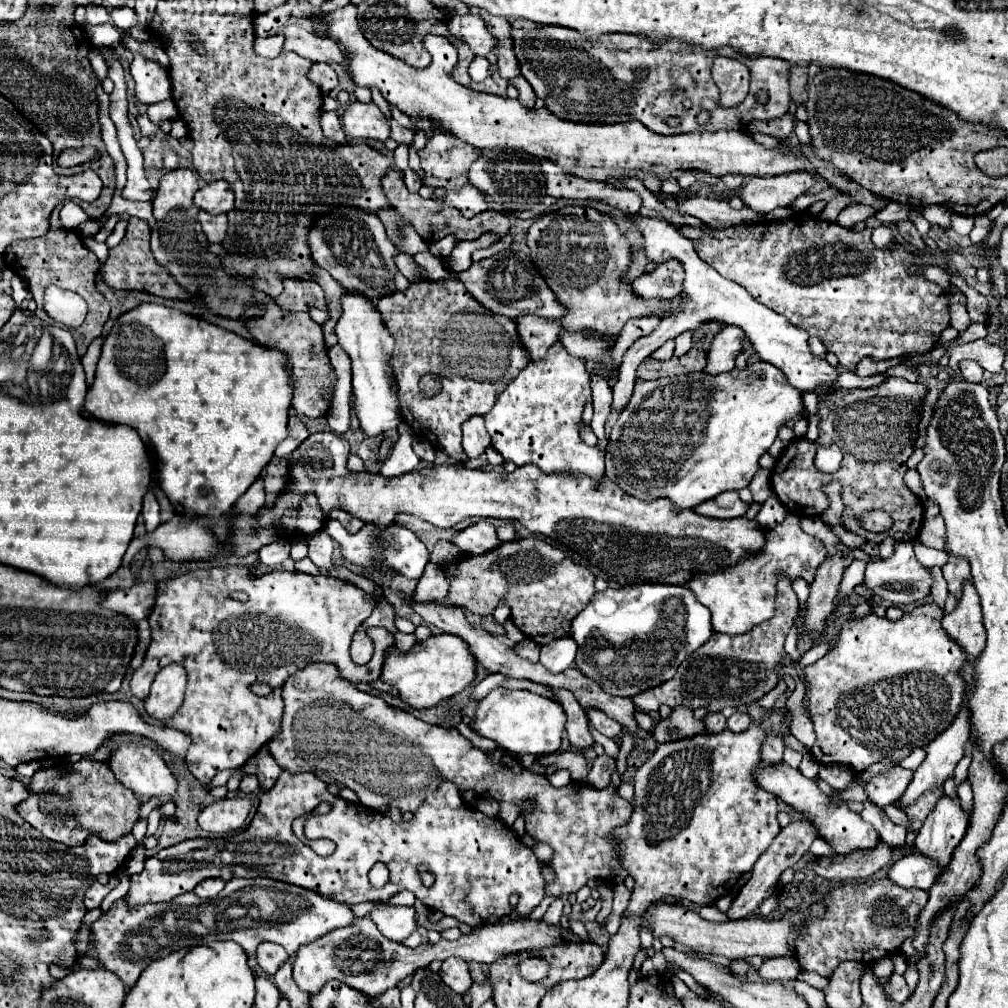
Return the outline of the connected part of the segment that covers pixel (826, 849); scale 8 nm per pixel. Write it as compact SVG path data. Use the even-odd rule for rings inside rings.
M822 838L814 840L814 846L810 846L810 854L814 854L814 856L834 856L834 852L830 850L830 844L822 842Z

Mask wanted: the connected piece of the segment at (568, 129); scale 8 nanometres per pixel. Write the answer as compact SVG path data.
M348 4L348 6L344 6L344 8L338 8L336 12L332 12L332 14L320 14L320 16L310 16L310 18L306 18L310 24L318 24L318 22L322 22L322 24L326 24L328 26L328 30L330 30L330 36L334 38L334 40L338 40L338 42L342 42L342 46L346 46L346 54L350 54L350 74L352 74L352 78L354 78L354 84L358 84L358 86L366 86L366 88L370 88L370 86L376 86L380 92L382 92L382 96L390 102L390 104L394 104L398 110L402 110L404 114L418 114L418 116L424 116L424 118L430 118L430 120L434 120L434 122L438 122L446 132L450 132L450 134L454 134L454 136L458 136L460 140L464 140L464 142L468 142L468 144L472 144L472 146L476 146L476 148L498 148L498 150L508 150L508 148L512 148L512 150L522 150L522 152L526 152L526 154L532 154L534 158L546 158L546 160L552 160L554 164L558 164L558 166L562 166L564 170L570 170L570 172L576 172L576 170L598 170L598 180L602 178L602 182L606 180L606 176L608 176L608 170L648 170L648 172L654 172L654 174L672 174L674 170L696 170L696 172L704 172L704 174L712 174L712 176L724 176L724 174L742 174L742 176L778 176L778 174L786 174L786 172L794 172L794 170L806 170L806 166L804 166L804 158L800 156L800 158L796 158L796 156L792 156L792 154L788 154L788 148L784 148L782 146L782 140L780 140L780 146L776 148L776 150L766 150L764 146L760 146L760 144L756 144L748 134L744 134L744 132L740 132L740 130L720 130L720 132L690 132L690 134L678 134L678 136L660 136L660 134L656 134L656 132L650 132L642 122L638 122L638 120L632 120L632 122L624 122L624 124L580 124L580 122L572 122L572 120L564 120L564 118L558 118L558 116L554 116L548 108L542 108L542 110L536 110L536 108L524 108L518 100L510 100L510 98L502 98L502 96L494 96L494 94L484 94L484 92L474 92L474 90L470 90L470 88L464 88L464 86L460 86L458 82L454 82L454 78L450 78L450 70L456 66L456 62L458 62L458 52L456 52L456 48L446 40L446 38L442 38L442 36L430 36L430 54L432 54L432 64L428 66L428 68L424 68L424 70L418 70L418 68L412 68L412 66L408 66L406 62L402 62L402 60L398 60L398 58L392 58L392 56L386 56L382 50L376 50L374 46L370 46L370 44L366 44L366 38L362 36L362 32L360 32L360 26L358 26L358 20L356 20L356 6L354 4Z

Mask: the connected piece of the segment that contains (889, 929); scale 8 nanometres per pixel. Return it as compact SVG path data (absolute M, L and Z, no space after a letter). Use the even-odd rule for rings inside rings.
M888 878L840 884L824 896L826 916L822 920L812 918L804 924L802 936L796 942L796 960L802 970L812 970L826 978L844 960L872 966L900 948L904 938L914 938L914 926L926 900L928 892L918 888L900 888Z

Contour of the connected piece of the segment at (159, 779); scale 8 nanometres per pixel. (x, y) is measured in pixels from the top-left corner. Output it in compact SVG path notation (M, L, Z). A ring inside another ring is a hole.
M120 744L108 760L116 780L136 796L176 794L176 778L162 756L146 744Z

